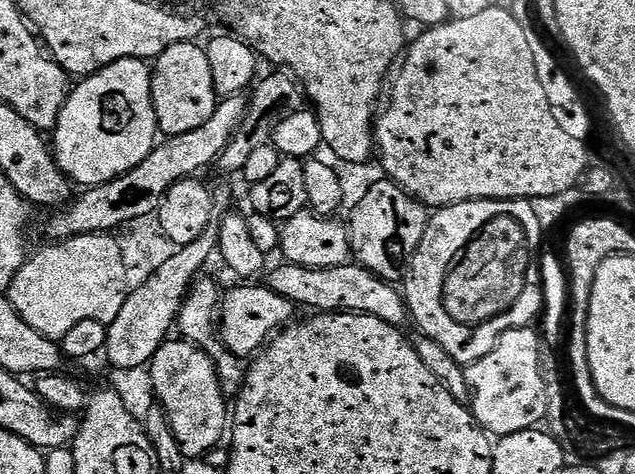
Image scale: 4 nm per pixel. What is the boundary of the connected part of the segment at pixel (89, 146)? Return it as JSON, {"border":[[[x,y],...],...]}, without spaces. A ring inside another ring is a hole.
{"border":[[[144,59],[117,60],[95,74],[86,75],[80,81],[83,83],[68,93],[53,131],[53,153],[59,167],[76,187],[90,188],[117,180],[117,176],[125,176],[125,172],[137,168],[137,164],[141,164],[141,160],[145,160],[145,156],[155,149],[155,134],[160,133],[160,128],[151,95],[152,73],[152,67]]]}

